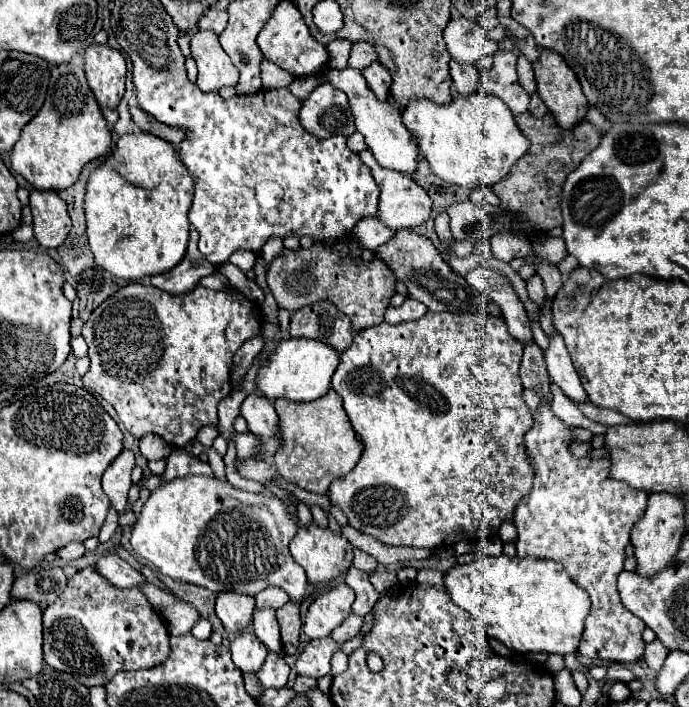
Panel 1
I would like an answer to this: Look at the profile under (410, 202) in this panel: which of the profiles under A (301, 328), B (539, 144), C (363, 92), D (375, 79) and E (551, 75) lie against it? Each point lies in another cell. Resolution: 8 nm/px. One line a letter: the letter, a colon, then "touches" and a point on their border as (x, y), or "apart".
A: apart
B: apart
C: touches (387, 167)
D: apart
E: apart

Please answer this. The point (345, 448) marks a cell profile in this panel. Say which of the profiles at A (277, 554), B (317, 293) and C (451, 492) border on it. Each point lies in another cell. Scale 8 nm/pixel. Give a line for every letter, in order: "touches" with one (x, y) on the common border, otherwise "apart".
A: apart
B: apart
C: touches (354, 431)

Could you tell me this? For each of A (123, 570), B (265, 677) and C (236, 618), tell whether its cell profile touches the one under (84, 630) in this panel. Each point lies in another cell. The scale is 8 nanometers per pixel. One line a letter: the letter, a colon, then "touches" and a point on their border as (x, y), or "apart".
A: touches (110, 582)
B: apart
C: apart

